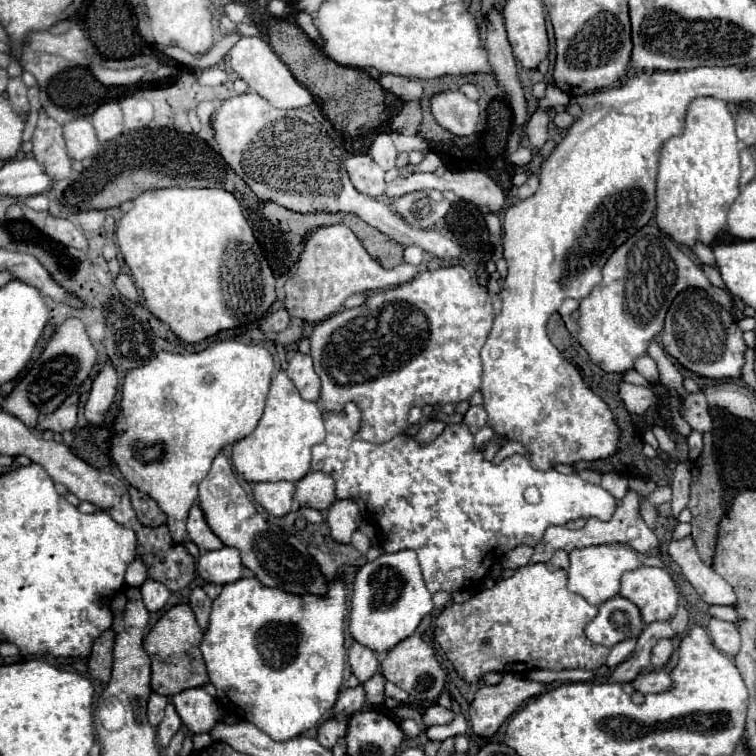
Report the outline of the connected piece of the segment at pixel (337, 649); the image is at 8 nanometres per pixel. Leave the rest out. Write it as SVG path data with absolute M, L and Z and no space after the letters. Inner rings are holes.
M243 577L243 579L235 581L235 583L225 585L223 591L219 593L219 597L213 601L209 629L205 631L203 641L201 641L201 653L203 653L203 659L205 659L207 671L209 671L209 681L217 689L217 697L231 699L231 703L235 703L241 709L241 717L245 721L257 725L273 741L289 741L289 739L313 729L315 725L319 725L327 717L327 713L333 709L333 705L337 701L337 695L341 691L341 685L343 685L345 655L347 655L347 651L345 651L345 631L343 631L345 617L347 617L347 599L345 599L345 595L347 595L345 577L329 581L327 583L327 591L323 595L311 595L311 593L295 595L295 593L287 593L287 591L281 591L281 589L271 589L271 587L261 585L261 581L257 577Z

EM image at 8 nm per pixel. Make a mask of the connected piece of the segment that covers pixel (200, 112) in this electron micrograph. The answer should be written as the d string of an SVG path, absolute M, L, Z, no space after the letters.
M201 101L199 105L197 105L197 117L199 117L199 121L203 123L203 125L209 125L209 117L211 117L211 113L213 113L213 109L217 107L217 103L215 101Z

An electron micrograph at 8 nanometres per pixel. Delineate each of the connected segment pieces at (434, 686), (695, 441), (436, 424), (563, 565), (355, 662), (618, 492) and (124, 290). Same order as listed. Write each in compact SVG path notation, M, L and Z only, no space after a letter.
M411 635L407 639L403 639L401 643L397 643L385 657L385 661L381 663L381 673L387 681L399 685L403 691L409 693L409 697L417 703L425 703L425 701L435 701L445 685L445 671L441 669L441 665L435 659L435 651L419 637L419 635Z
M691 431L689 437L687 437L687 443L689 443L689 459L697 459L699 453L701 453L701 447L703 447L701 433L699 431Z
M427 421L427 423L421 425L419 433L415 435L415 441L421 443L421 445L427 445L433 439L437 439L443 433L443 429L445 429L445 423L443 421Z
M561 549L555 551L555 555L549 561L549 567L551 569L567 569L569 567L569 555L565 551L561 551Z
M357 641L349 649L349 665L351 665L351 671L357 675L357 679L361 683L371 679L379 669L375 653L371 649L367 649L365 645L357 643Z
M607 473L607 475L603 475L601 487L607 489L609 493L613 493L613 497L615 497L617 501L621 501L621 499L625 497L627 489L629 489L629 487L627 487L627 479L625 479L623 475L619 475L619 473Z
M121 271L121 273L117 275L115 285L117 285L117 289L119 289L119 293L121 293L123 297L129 297L131 301L137 301L137 289L135 289L135 283L133 283L133 279L131 279L125 271Z

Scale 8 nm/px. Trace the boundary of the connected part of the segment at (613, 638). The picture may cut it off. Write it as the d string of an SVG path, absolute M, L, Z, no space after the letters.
M617 595L603 605L599 605L597 617L585 627L585 635L605 647L613 647L619 641L635 639L641 635L645 623L641 619L641 613L637 605L633 605L629 599Z

